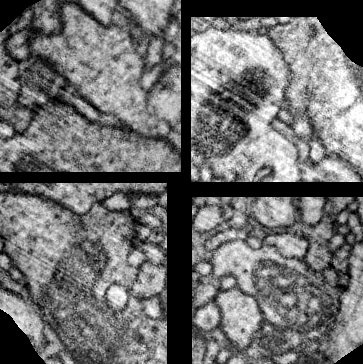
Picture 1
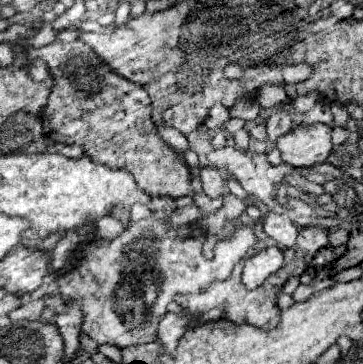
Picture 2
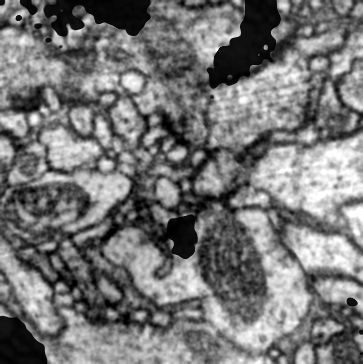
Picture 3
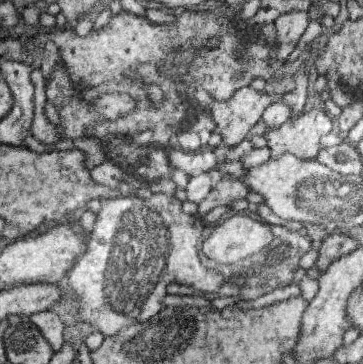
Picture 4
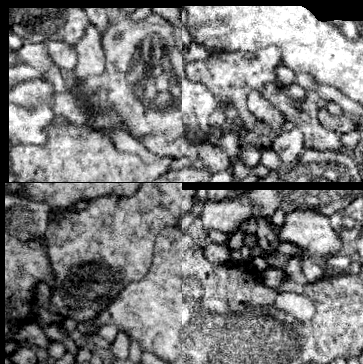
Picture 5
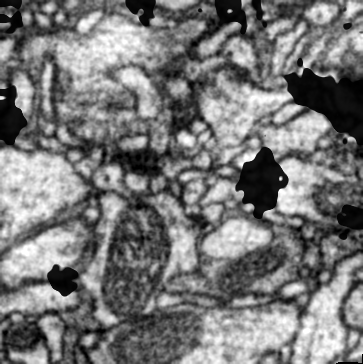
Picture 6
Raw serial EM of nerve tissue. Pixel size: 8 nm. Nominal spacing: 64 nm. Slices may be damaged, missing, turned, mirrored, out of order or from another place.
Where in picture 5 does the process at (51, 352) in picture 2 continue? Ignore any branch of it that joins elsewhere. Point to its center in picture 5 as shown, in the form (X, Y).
(52, 15)

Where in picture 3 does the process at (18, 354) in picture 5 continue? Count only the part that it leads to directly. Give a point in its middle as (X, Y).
(343, 2)

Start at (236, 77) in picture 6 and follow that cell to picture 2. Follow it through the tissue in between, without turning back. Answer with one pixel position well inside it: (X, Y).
(248, 109)

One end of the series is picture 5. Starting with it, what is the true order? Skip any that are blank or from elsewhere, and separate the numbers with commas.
5, 2, 1, 3, 4, 6

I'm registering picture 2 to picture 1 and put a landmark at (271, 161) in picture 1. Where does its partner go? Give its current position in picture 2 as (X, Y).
(203, 268)

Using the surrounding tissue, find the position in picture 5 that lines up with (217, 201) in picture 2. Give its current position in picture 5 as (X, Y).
(219, 170)

